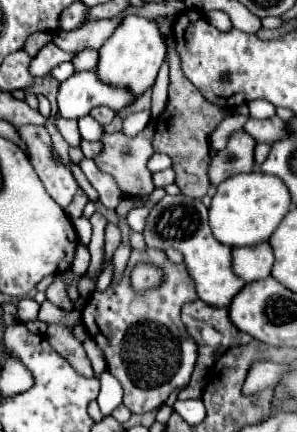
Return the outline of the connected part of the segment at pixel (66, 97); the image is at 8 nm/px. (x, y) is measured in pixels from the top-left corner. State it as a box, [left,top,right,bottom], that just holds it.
[57,70,133,120]

